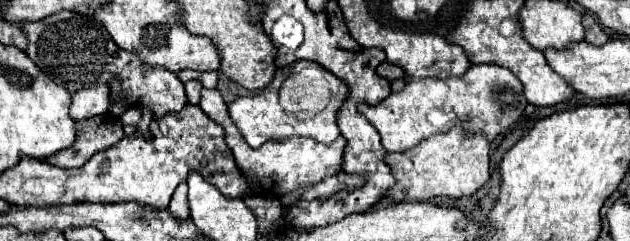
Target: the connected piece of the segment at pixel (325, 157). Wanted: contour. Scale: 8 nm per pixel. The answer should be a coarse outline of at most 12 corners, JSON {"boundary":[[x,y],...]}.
{"boundary":[[218,90],[198,104],[240,172],[270,196],[338,174],[346,140],[290,136],[250,148]]}

